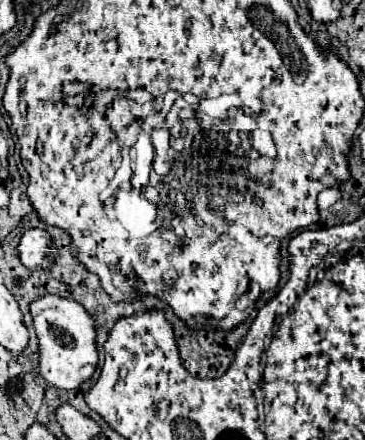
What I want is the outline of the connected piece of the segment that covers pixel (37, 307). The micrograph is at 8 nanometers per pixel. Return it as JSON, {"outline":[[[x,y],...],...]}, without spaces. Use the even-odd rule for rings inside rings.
{"outline":[[[42,295],[30,303],[30,315],[38,337],[38,373],[60,389],[76,389],[90,379],[98,365],[98,353],[94,347],[96,329],[88,311],[72,299]]]}

